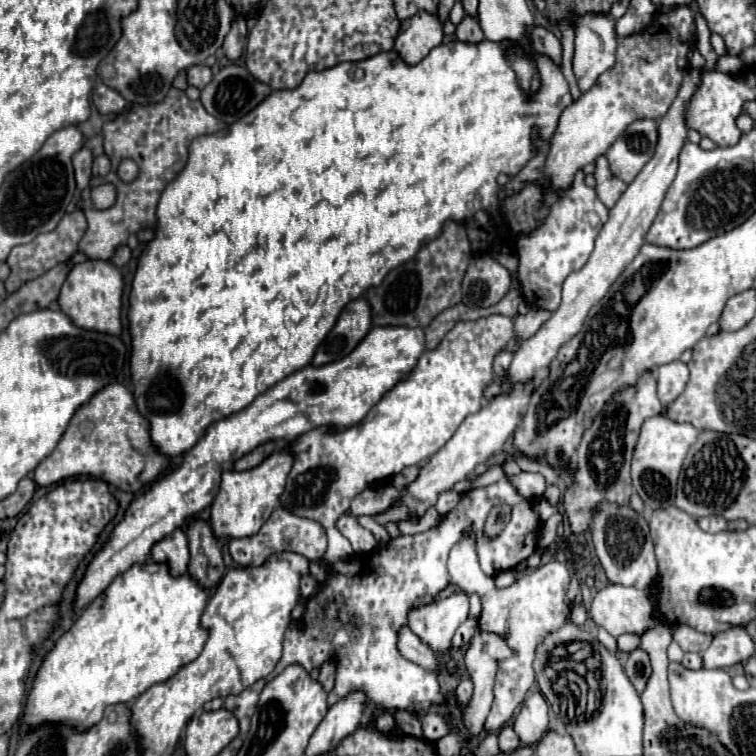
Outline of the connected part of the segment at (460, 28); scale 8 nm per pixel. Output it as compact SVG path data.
M465 15L461 19L461 23L455 27L455 35L457 35L459 41L469 41L469 43L475 43L475 41L483 39L483 31L479 27L479 21L471 15Z

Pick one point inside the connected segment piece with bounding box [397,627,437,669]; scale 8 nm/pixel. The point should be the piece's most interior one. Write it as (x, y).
(410, 646)

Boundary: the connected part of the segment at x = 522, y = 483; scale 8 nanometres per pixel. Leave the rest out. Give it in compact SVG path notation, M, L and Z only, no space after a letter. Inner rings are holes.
M521 473L521 475L515 475L515 477L509 477L511 483L519 489L519 493L527 499L533 499L533 497L539 497L543 495L547 483L545 483L545 477L541 473Z

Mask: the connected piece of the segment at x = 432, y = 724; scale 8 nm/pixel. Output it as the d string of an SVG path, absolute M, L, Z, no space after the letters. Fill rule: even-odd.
M437 713L421 715L421 725L423 725L425 739L439 739L439 737L451 733L451 725Z

